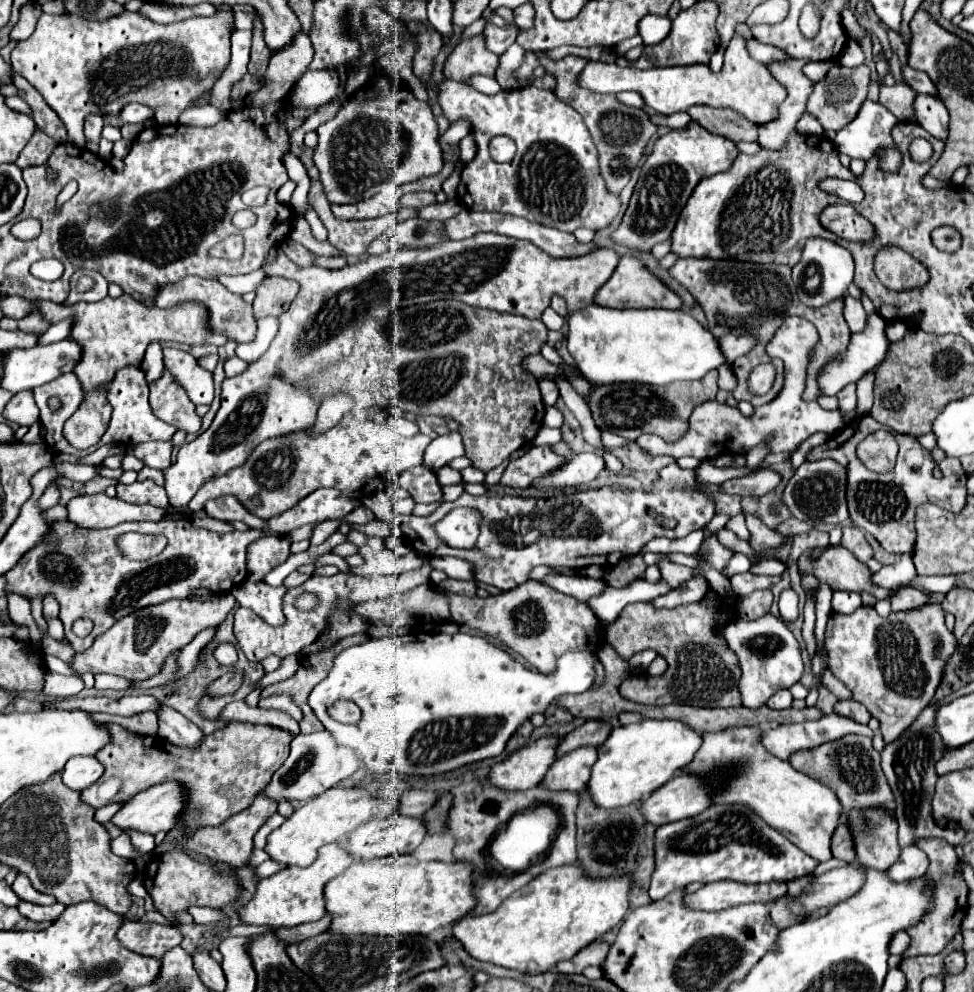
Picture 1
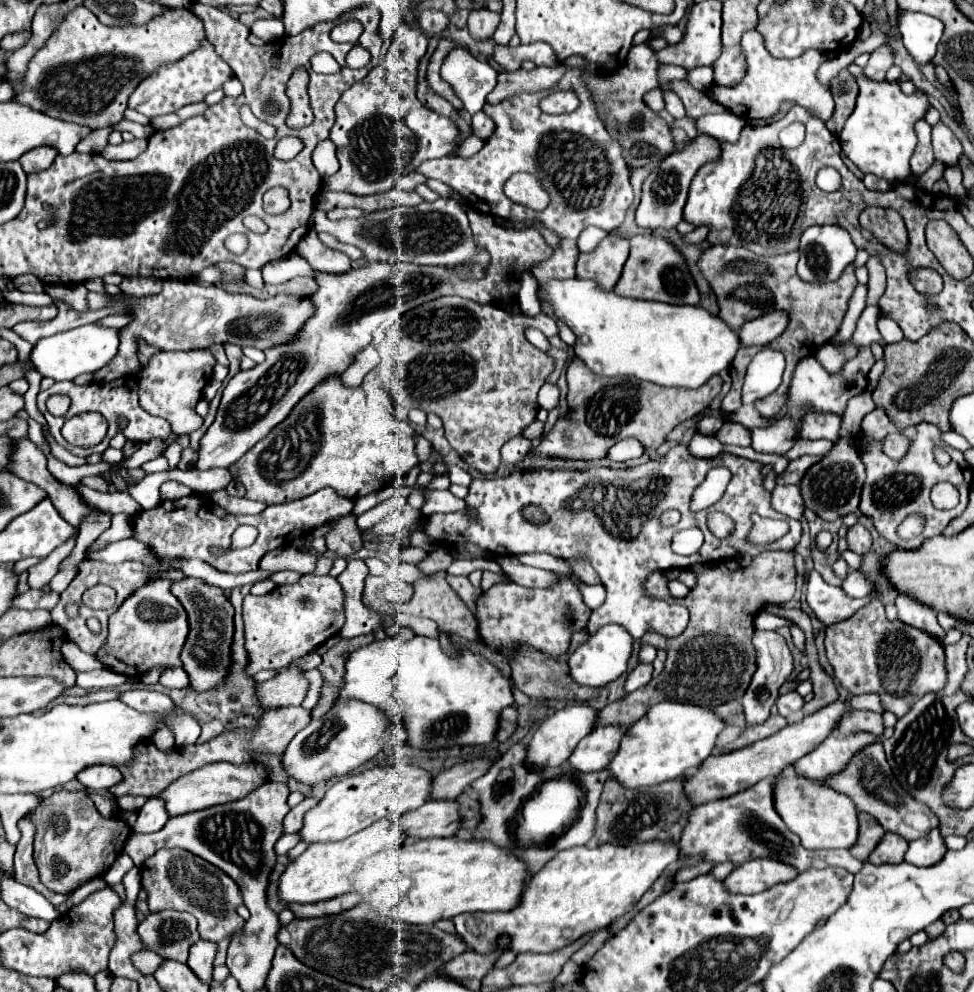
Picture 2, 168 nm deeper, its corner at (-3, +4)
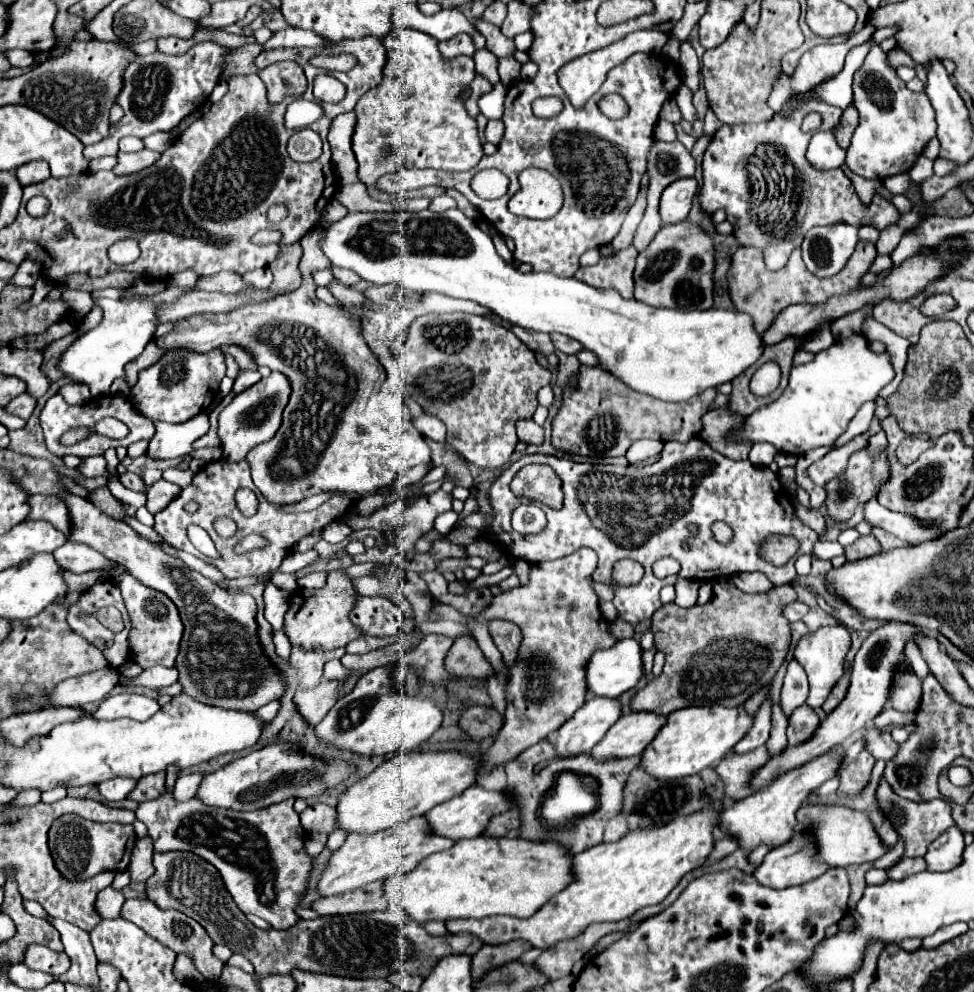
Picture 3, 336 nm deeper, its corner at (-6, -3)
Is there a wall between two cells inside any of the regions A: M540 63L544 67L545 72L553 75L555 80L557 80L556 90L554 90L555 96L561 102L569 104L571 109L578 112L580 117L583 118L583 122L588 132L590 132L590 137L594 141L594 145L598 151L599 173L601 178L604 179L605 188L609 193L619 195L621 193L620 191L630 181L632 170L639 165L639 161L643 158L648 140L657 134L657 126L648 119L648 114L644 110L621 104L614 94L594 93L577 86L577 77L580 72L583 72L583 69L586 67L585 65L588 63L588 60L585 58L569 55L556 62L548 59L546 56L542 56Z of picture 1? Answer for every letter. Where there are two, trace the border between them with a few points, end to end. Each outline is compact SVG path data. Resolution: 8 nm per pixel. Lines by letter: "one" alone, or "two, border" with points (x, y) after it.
A: one

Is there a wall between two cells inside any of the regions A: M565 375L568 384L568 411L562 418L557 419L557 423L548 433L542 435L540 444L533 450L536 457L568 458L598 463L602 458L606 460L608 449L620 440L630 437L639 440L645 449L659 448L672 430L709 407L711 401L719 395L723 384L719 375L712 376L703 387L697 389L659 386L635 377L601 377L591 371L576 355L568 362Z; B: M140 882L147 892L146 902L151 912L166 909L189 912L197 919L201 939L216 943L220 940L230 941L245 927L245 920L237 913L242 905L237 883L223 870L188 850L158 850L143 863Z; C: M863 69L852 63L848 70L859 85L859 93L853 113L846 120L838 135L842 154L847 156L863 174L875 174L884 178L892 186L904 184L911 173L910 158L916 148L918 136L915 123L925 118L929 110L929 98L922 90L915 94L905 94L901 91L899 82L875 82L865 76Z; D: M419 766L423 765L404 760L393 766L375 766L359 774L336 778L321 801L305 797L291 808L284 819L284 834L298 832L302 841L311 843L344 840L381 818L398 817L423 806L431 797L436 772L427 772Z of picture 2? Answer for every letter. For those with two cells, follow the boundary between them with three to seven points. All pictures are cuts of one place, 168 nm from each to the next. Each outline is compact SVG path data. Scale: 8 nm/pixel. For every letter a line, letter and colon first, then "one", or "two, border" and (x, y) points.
A: one
B: one
C: one
D: two, border (319, 800), (318, 804), (303, 816), (303, 823), (298, 831)

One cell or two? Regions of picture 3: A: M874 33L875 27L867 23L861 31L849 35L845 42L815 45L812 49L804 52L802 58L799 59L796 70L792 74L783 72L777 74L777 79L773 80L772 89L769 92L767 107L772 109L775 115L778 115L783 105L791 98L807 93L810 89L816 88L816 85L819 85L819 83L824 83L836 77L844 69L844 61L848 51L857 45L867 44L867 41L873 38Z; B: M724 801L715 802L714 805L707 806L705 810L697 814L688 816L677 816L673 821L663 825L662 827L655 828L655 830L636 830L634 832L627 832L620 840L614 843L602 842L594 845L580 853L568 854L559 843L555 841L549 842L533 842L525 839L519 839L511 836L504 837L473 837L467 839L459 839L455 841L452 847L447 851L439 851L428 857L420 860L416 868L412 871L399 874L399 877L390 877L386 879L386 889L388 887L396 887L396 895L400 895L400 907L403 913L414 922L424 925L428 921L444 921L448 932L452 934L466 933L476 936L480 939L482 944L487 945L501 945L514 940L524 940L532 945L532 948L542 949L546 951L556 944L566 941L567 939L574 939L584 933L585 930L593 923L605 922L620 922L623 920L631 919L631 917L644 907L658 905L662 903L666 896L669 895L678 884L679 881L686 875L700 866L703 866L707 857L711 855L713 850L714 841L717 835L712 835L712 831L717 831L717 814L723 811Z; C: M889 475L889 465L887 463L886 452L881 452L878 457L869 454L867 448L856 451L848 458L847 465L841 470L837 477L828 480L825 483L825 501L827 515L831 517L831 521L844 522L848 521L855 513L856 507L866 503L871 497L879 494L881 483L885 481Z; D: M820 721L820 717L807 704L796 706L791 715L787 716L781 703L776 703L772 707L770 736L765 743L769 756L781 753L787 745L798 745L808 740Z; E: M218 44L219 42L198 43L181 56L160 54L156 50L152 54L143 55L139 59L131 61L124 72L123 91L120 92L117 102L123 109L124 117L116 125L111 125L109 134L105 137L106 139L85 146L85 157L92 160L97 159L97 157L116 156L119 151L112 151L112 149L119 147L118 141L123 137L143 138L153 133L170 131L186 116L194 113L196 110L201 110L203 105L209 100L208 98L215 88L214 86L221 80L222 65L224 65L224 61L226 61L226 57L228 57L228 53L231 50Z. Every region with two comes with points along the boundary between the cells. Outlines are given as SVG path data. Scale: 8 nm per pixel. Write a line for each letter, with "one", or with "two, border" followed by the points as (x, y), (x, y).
A: one
B: two, border (571, 854), (571, 880), (530, 916), (496, 914), (481, 918), (450, 919), (446, 922)
C: one
D: two, border (787, 716), (786, 730), (787, 744)
E: one

